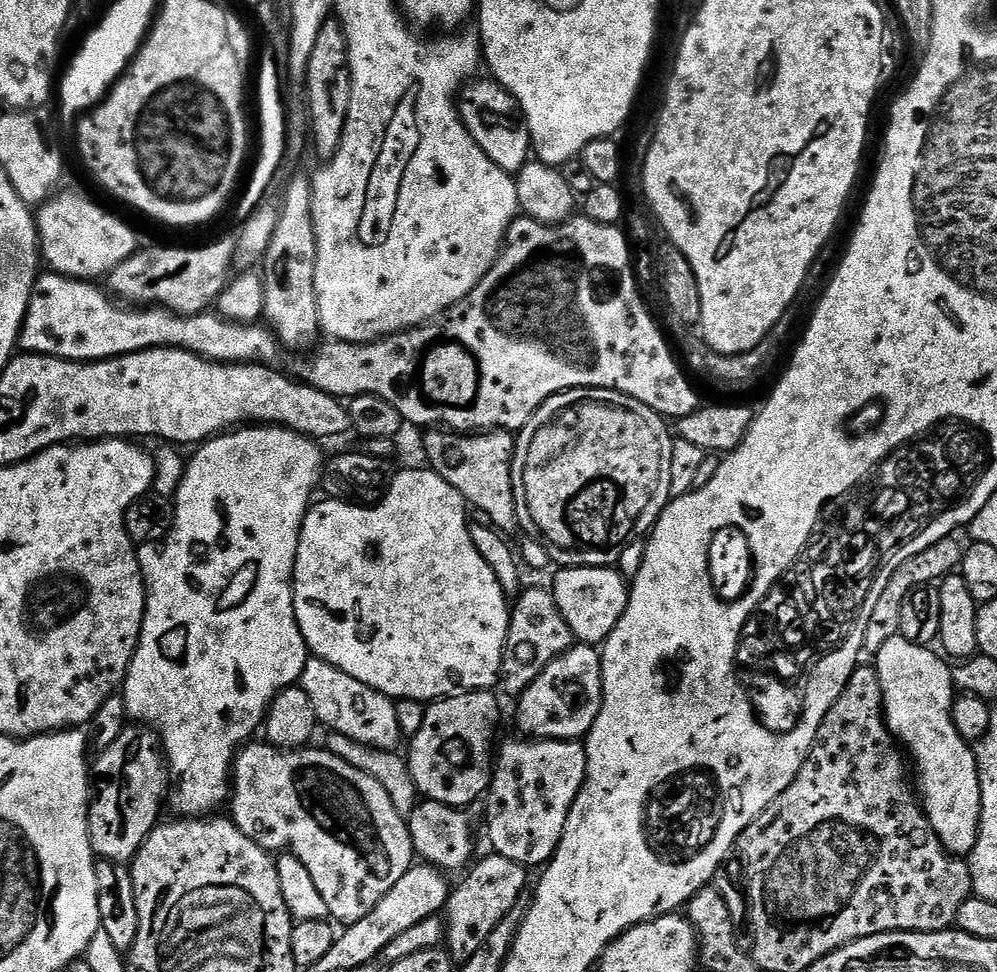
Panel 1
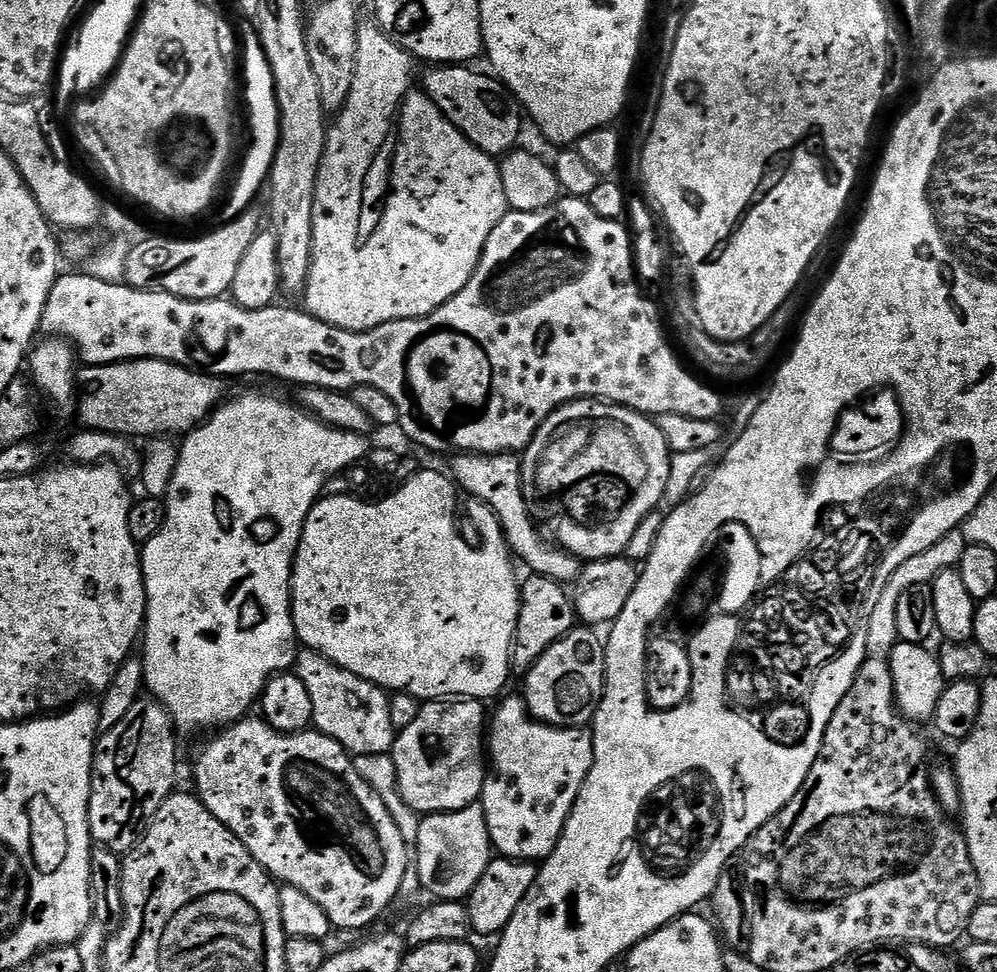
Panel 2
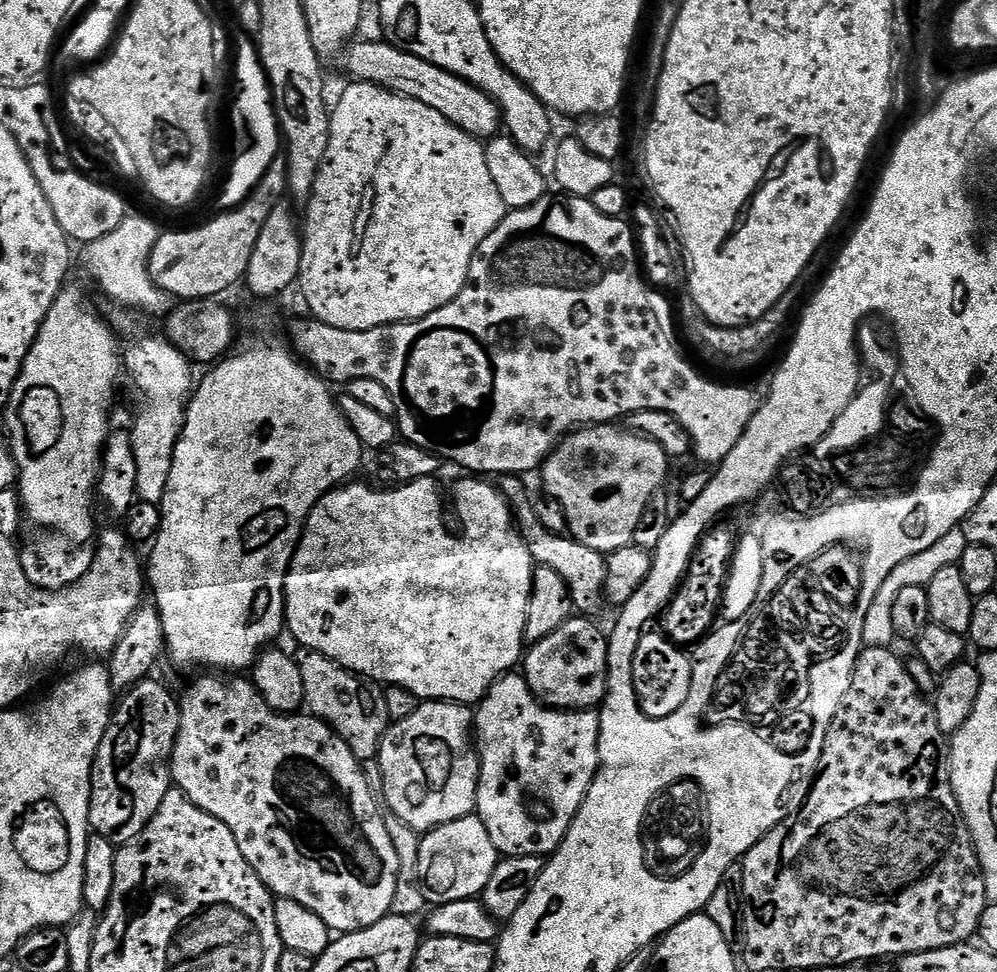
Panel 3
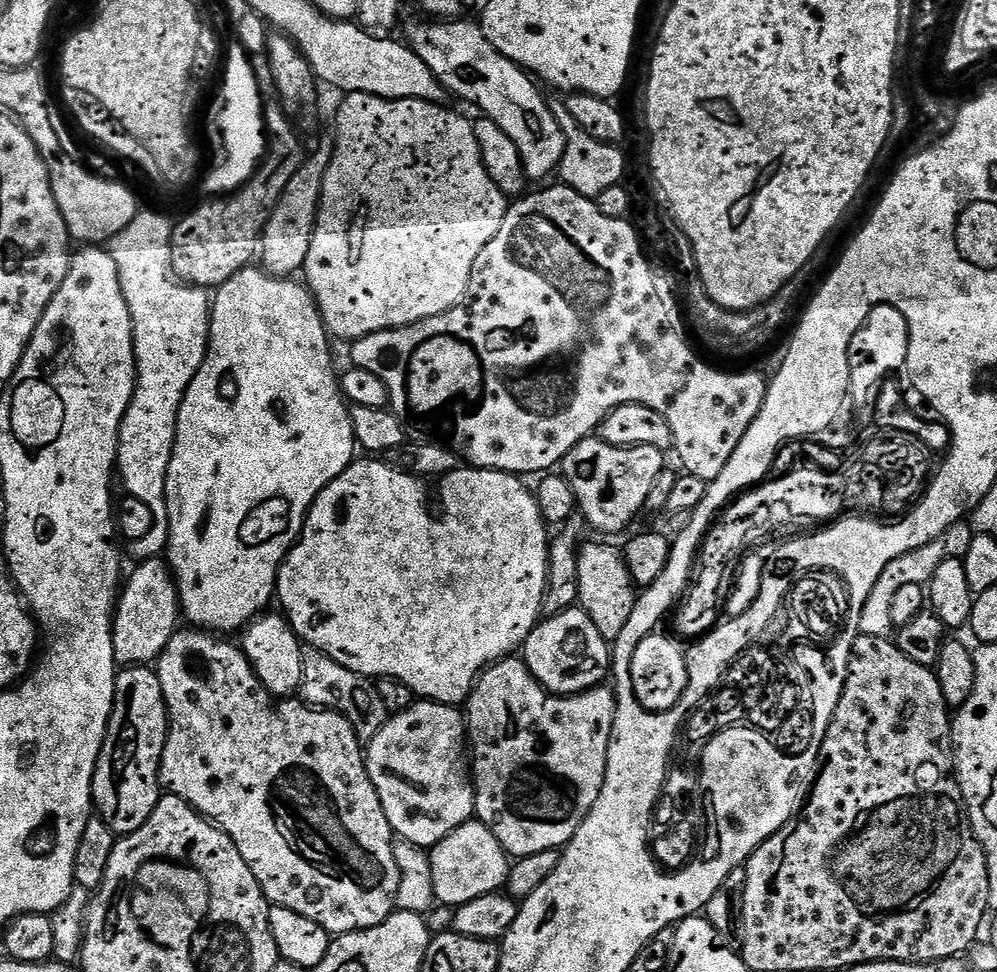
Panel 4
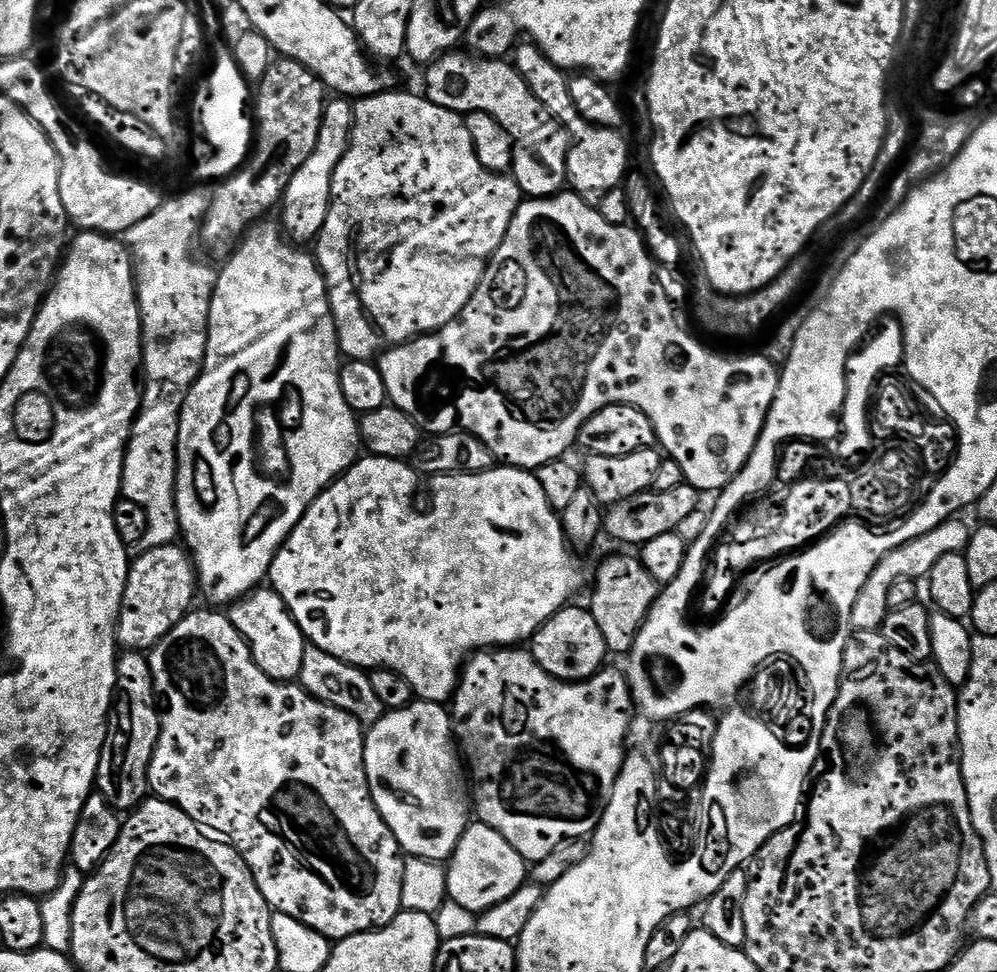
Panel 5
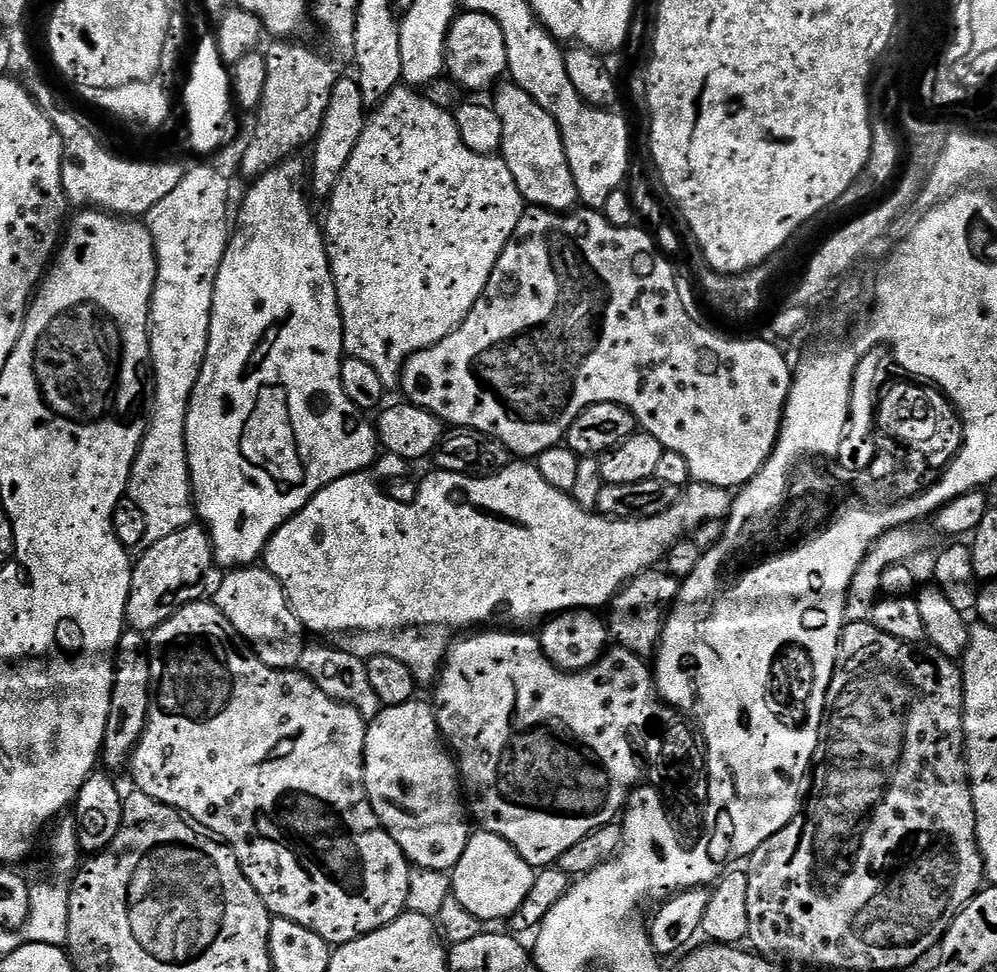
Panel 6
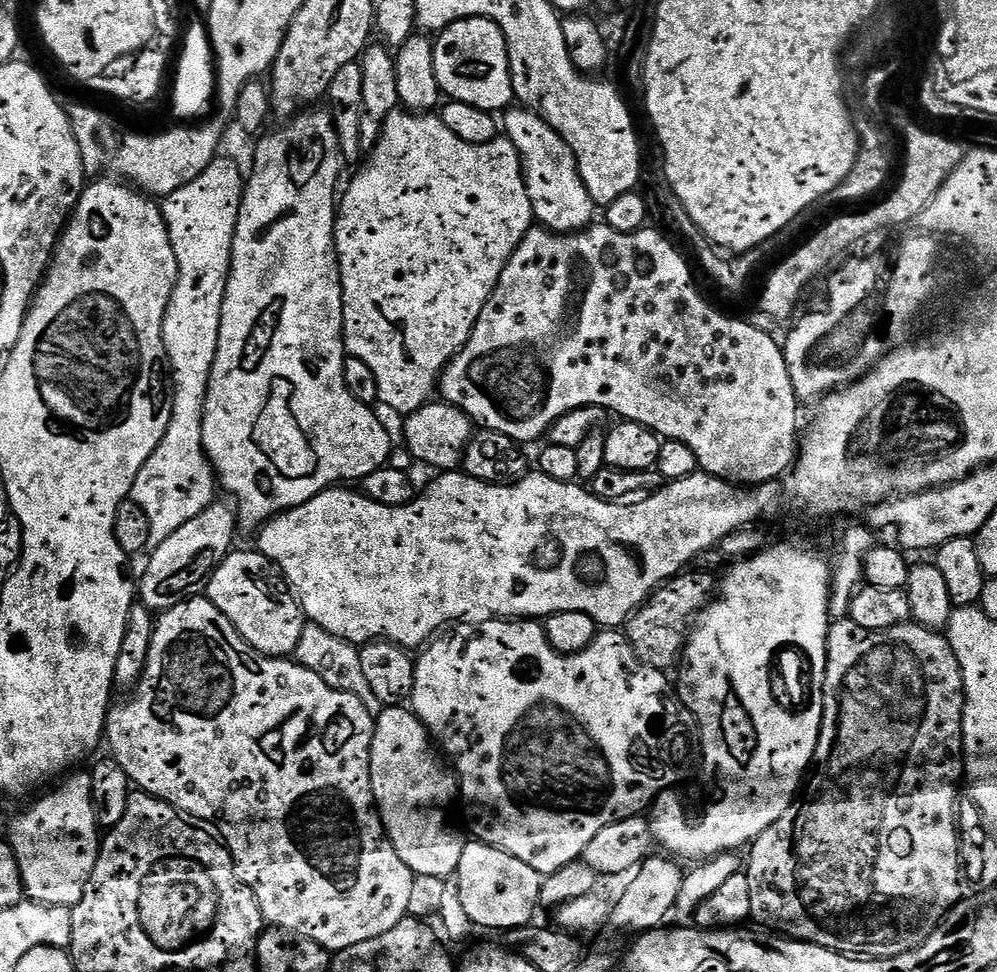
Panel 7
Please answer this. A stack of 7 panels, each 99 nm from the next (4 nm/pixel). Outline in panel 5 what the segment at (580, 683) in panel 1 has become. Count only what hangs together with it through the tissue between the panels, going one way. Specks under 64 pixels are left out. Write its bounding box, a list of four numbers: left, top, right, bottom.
[530,606,610,682]

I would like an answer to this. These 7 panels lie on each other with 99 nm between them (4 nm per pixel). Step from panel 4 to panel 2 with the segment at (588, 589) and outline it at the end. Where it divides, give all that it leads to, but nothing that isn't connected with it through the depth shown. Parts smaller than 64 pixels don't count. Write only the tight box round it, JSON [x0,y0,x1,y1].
[451,452,582,586]

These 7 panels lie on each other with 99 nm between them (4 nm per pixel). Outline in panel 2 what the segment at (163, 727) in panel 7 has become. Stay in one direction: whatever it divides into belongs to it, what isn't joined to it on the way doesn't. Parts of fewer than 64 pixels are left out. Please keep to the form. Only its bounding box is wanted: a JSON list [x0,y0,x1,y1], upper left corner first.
[195,718,410,929]

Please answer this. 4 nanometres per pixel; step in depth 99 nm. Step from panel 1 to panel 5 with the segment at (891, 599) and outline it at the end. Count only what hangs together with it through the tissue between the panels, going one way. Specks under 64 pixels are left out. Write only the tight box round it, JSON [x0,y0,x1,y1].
[852,518,972,632]

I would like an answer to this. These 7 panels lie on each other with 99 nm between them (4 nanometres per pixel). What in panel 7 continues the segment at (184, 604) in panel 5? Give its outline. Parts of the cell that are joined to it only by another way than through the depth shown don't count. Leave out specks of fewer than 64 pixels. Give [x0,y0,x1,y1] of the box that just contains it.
[138,502,238,614]

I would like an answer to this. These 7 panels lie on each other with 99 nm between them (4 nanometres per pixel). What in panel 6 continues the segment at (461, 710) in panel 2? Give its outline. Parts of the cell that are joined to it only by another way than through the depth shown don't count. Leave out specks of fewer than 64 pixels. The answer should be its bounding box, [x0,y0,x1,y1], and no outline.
[364,698,470,873]

